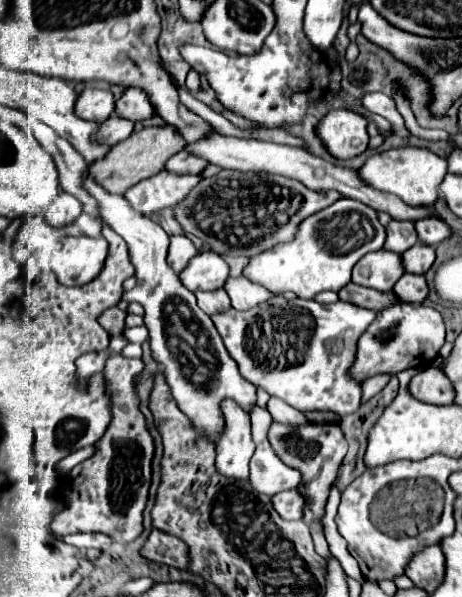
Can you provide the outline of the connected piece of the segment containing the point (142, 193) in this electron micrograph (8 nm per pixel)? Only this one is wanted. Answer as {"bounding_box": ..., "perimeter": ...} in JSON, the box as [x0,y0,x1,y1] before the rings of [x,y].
{"bounding_box":[124,170,202,216],"perimeter":[[[164,170],[152,178],[138,182],[124,196],[134,210],[150,216],[152,212],[176,206],[200,180],[202,176],[174,174]]]}

